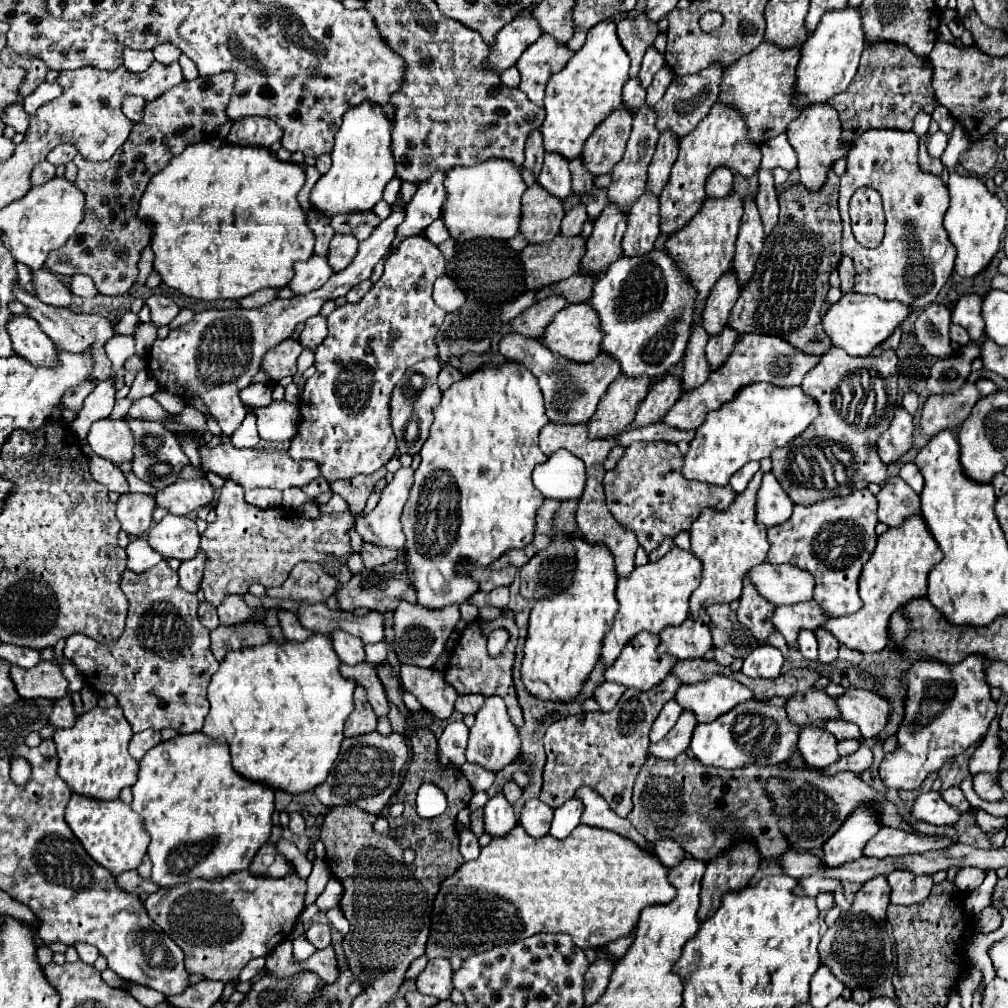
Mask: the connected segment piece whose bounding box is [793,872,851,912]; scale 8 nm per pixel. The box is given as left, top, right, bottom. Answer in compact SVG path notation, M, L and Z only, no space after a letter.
M823 872L819 874L813 874L813 876L803 876L799 878L793 894L797 896L817 896L821 892L831 892L834 896L835 904L840 907L842 912L848 912L851 904L849 904L845 896L843 896L843 886L839 880L833 880L833 878L827 878Z

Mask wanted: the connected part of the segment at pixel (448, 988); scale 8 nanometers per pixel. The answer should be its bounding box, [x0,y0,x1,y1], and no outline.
[417,958,453,1000]

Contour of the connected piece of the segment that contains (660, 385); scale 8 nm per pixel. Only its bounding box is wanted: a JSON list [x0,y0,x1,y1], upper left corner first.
[629,376,681,430]

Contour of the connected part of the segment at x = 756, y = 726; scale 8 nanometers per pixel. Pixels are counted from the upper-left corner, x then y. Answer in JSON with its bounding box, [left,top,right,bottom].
[691,700,799,770]

